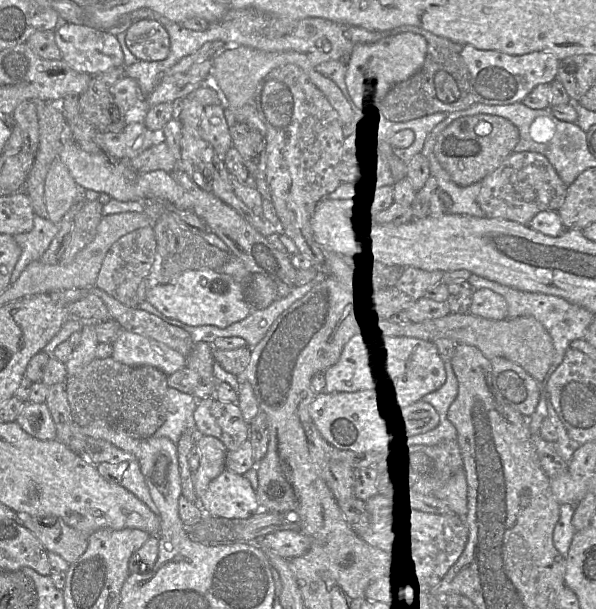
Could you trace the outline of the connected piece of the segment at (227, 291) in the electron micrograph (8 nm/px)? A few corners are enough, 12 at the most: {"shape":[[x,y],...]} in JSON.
{"shape":[[210,268],[184,271],[146,299],[191,326],[226,328],[252,310],[244,287]]}

